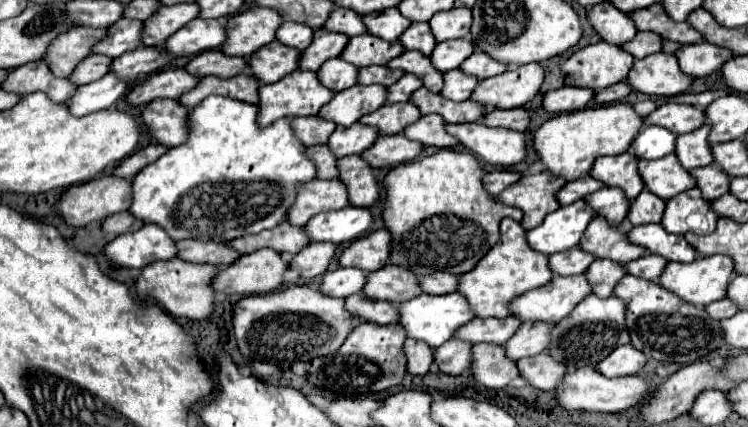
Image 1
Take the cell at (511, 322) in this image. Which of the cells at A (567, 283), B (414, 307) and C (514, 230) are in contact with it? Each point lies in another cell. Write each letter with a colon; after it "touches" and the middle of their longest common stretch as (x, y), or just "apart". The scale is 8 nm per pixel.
A: touches (516, 317)
B: touches (463, 325)
C: touches (493, 317)

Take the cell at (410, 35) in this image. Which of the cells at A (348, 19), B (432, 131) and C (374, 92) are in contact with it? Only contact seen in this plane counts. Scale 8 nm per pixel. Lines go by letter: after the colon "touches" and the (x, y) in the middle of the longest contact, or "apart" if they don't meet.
A: apart
B: apart
C: apart

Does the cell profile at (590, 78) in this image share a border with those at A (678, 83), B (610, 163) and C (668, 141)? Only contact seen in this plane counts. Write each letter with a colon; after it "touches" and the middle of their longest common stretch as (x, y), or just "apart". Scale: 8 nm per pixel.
A: touches (630, 70)
B: apart
C: apart

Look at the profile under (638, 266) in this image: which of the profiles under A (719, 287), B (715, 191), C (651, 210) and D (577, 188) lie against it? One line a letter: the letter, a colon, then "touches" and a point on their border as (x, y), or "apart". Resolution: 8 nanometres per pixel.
A: touches (663, 271)
B: apart
C: apart
D: apart

